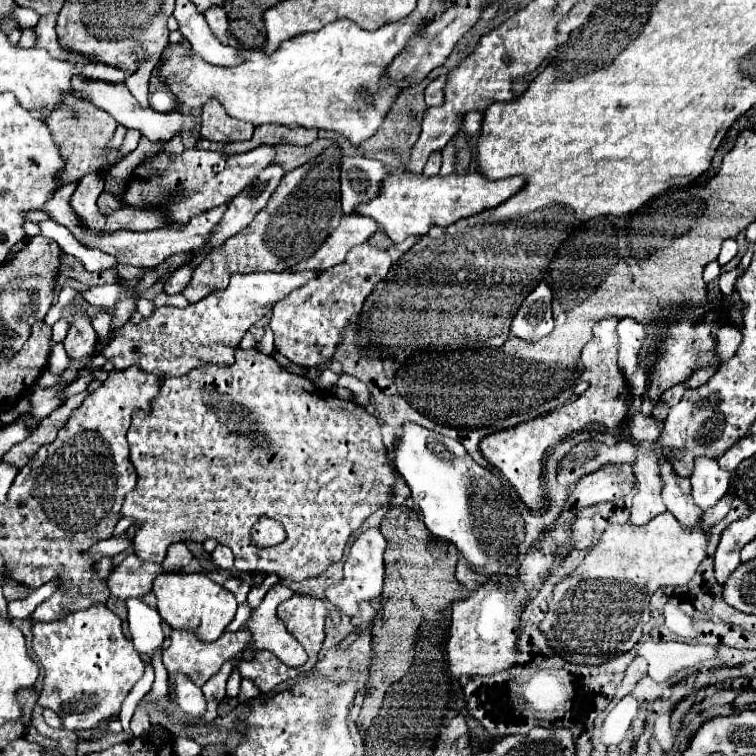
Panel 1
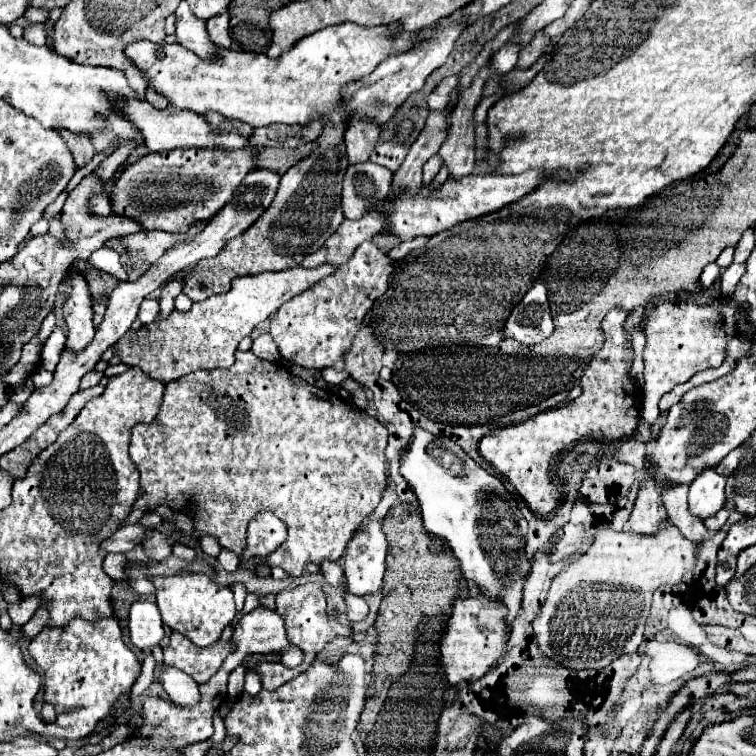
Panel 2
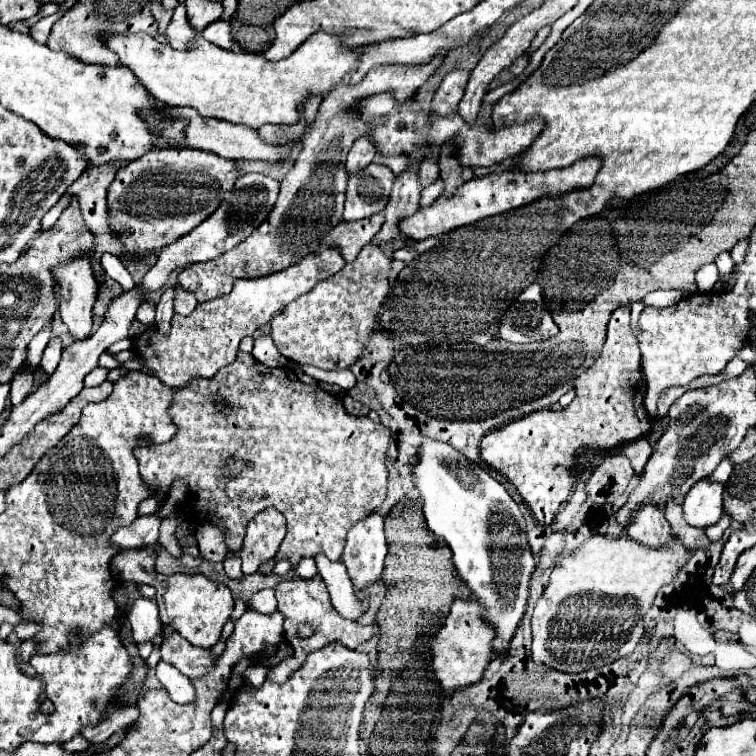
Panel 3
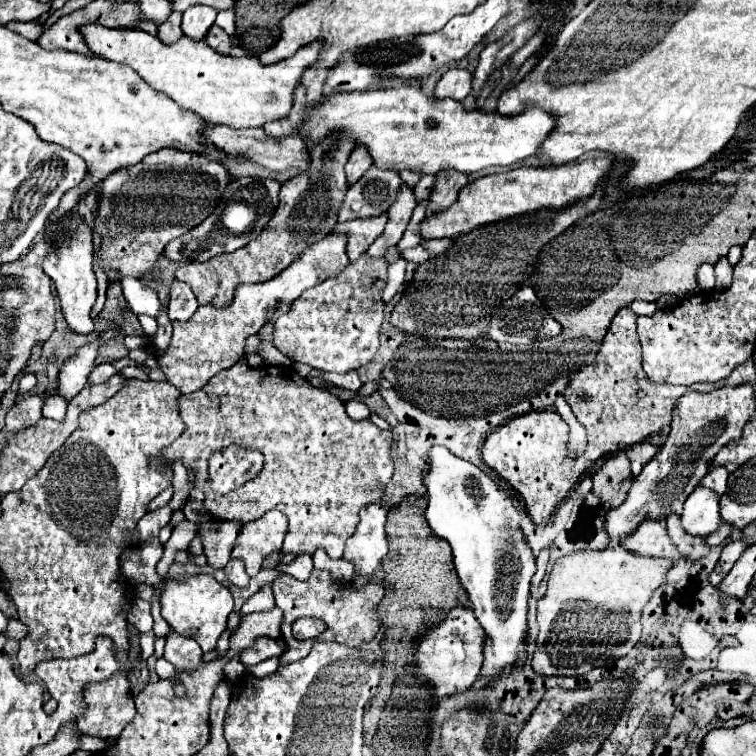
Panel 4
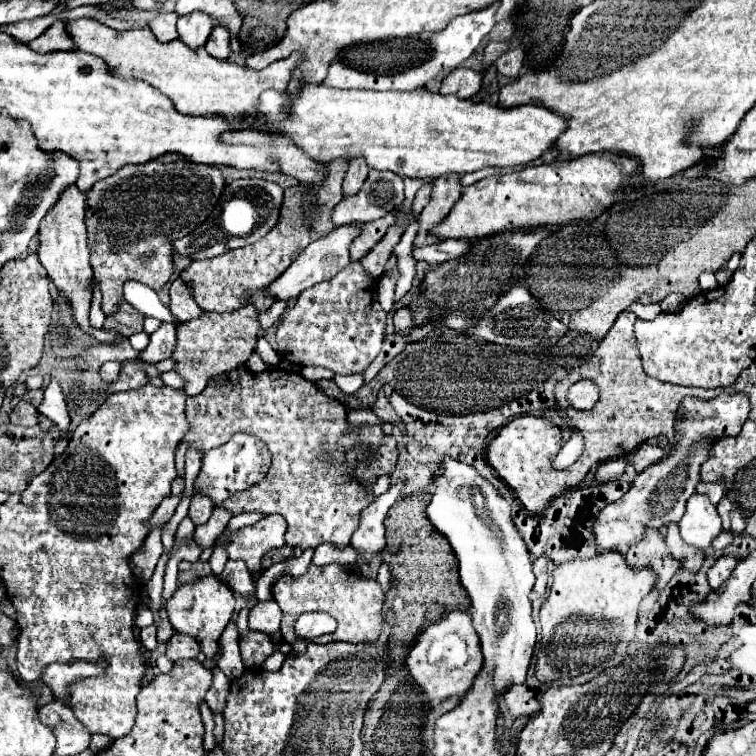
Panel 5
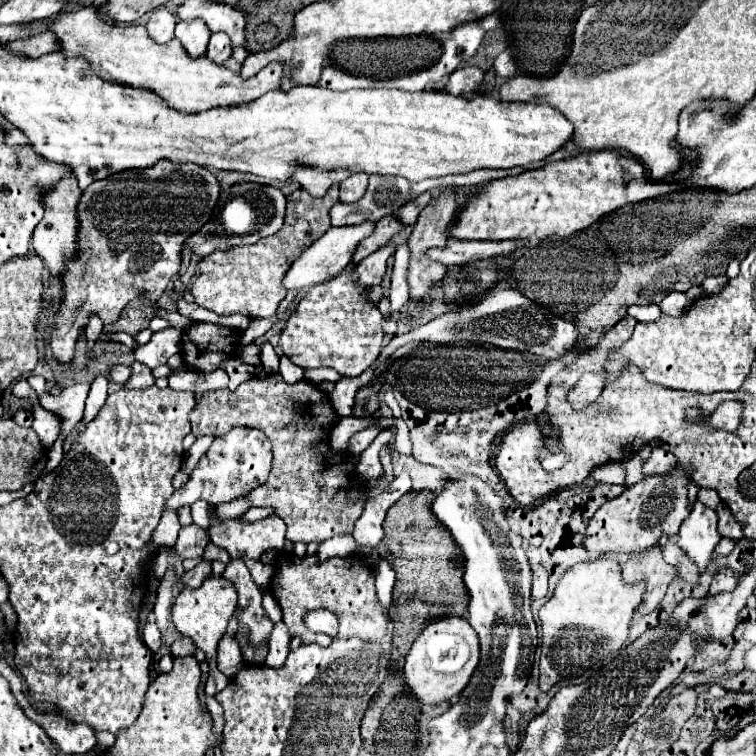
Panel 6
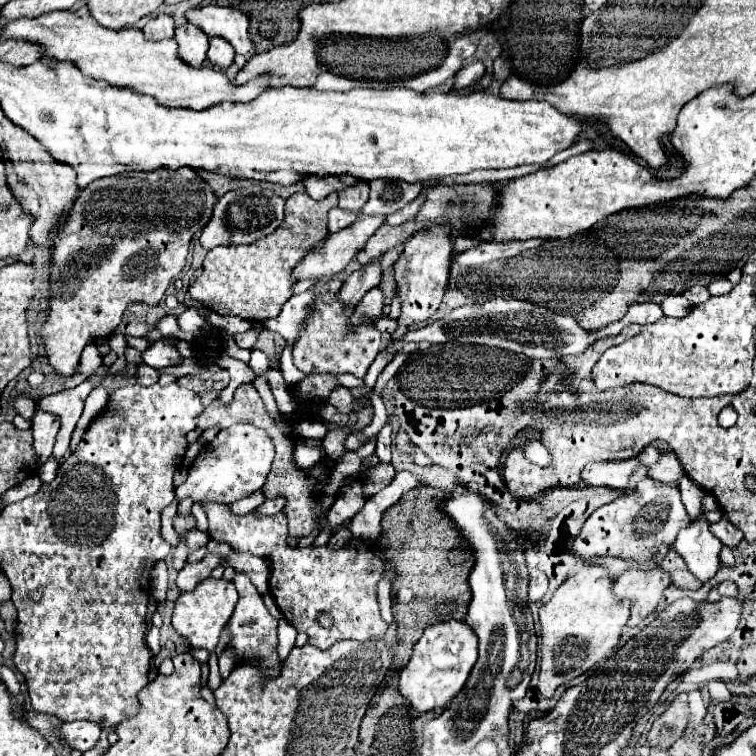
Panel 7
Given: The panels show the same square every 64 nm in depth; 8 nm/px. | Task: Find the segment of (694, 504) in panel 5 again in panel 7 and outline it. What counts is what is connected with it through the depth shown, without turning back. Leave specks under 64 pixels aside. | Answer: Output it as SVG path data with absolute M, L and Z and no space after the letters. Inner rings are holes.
M702 512L696 520L688 524L688 528L682 528L678 532L676 542L672 548L686 560L690 572L700 580L708 582L718 566L720 566L720 540L710 532L710 520L708 512Z

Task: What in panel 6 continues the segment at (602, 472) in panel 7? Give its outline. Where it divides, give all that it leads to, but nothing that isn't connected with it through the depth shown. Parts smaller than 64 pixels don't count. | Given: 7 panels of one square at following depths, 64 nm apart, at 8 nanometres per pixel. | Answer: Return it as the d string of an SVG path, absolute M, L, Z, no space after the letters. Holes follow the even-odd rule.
M614 462L614 464L604 464L600 468L594 468L592 470L592 476L598 480L598 482L606 482L606 484L624 484L624 466L620 462Z

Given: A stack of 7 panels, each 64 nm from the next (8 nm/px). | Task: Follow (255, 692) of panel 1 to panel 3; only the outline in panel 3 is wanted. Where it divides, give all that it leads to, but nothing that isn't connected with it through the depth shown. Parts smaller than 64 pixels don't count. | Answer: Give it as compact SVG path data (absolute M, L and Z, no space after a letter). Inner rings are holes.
M262 664L250 666L250 668L244 672L244 678L246 678L246 682L248 682L252 688L260 688L260 684L264 684L264 680L266 680L266 666L262 666Z

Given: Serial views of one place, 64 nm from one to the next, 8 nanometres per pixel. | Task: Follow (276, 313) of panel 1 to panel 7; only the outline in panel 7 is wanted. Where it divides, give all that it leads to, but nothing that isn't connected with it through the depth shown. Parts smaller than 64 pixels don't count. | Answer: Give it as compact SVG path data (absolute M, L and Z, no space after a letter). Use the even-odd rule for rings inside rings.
M324 292L316 294L314 306L308 312L308 318L300 330L298 340L292 346L292 358L296 368L304 374L310 372L346 372L356 378L364 378L368 366L374 362L376 354L380 352L382 334L376 328L374 318L362 318L360 324L350 324L352 314L356 308L340 304L338 292Z

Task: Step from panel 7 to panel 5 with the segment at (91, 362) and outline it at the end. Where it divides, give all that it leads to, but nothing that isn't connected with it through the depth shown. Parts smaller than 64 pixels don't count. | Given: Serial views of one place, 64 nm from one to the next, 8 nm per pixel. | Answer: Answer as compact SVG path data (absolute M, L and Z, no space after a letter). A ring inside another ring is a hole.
M100 286L94 288L94 300L92 300L92 308L90 308L90 324L92 328L102 328L104 324L104 310L102 310L102 292Z

